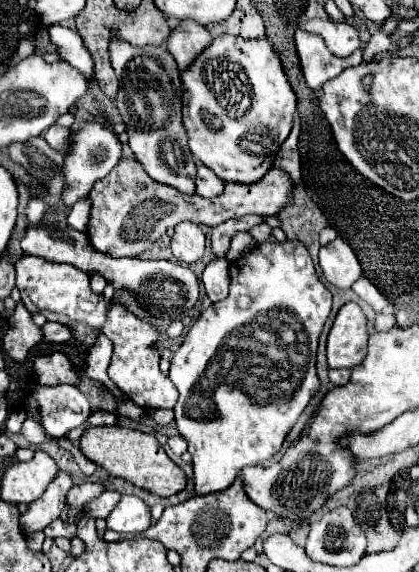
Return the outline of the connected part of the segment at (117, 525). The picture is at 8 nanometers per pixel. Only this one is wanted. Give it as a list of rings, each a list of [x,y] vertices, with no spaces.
[[[122,496],[116,508],[106,518],[108,528],[122,534],[140,534],[150,528],[150,508],[138,496]]]

